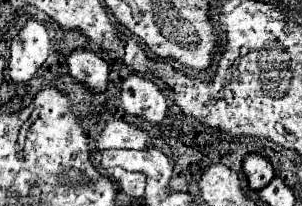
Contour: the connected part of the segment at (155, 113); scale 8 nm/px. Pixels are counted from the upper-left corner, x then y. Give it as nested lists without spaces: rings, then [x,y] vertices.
[[[130,75],[122,83],[122,107],[128,115],[140,117],[152,125],[160,125],[166,117],[166,99],[160,89],[138,75]]]

